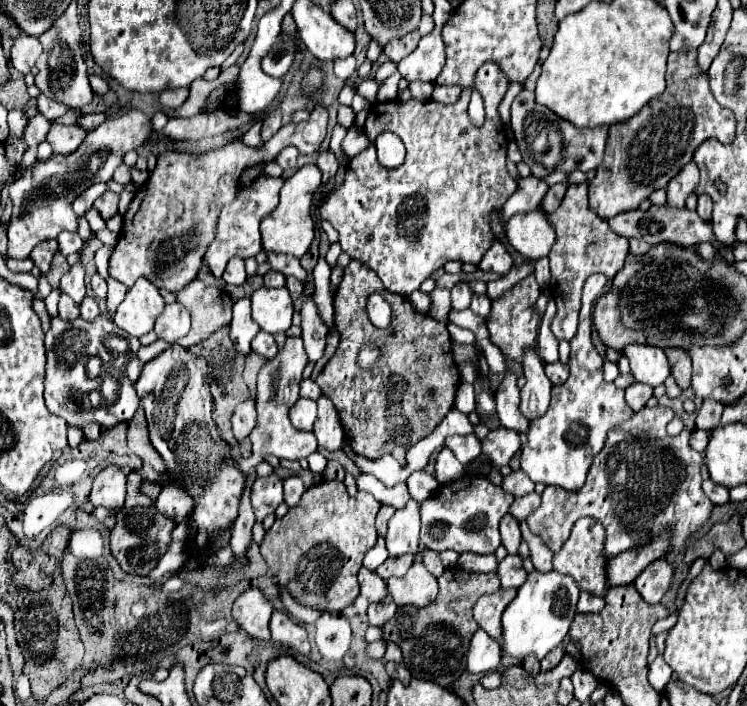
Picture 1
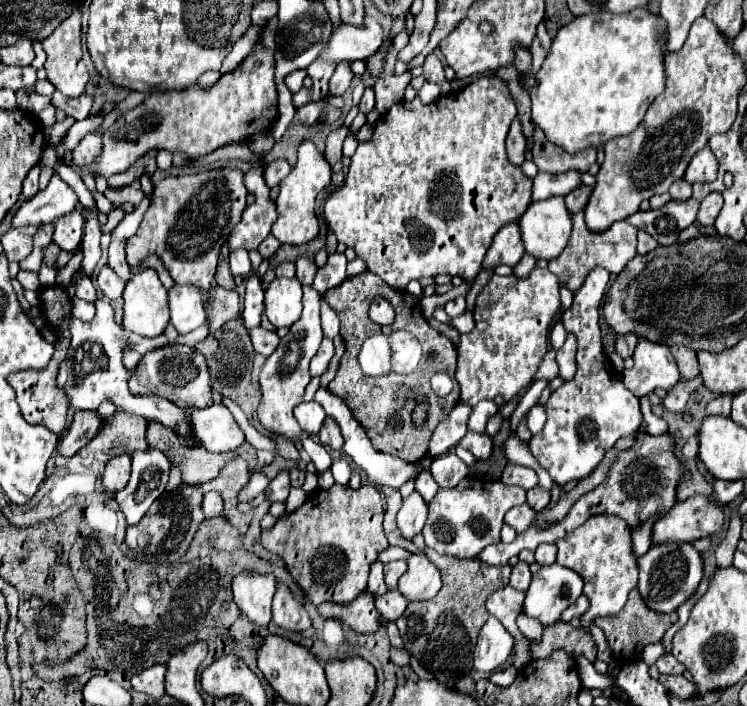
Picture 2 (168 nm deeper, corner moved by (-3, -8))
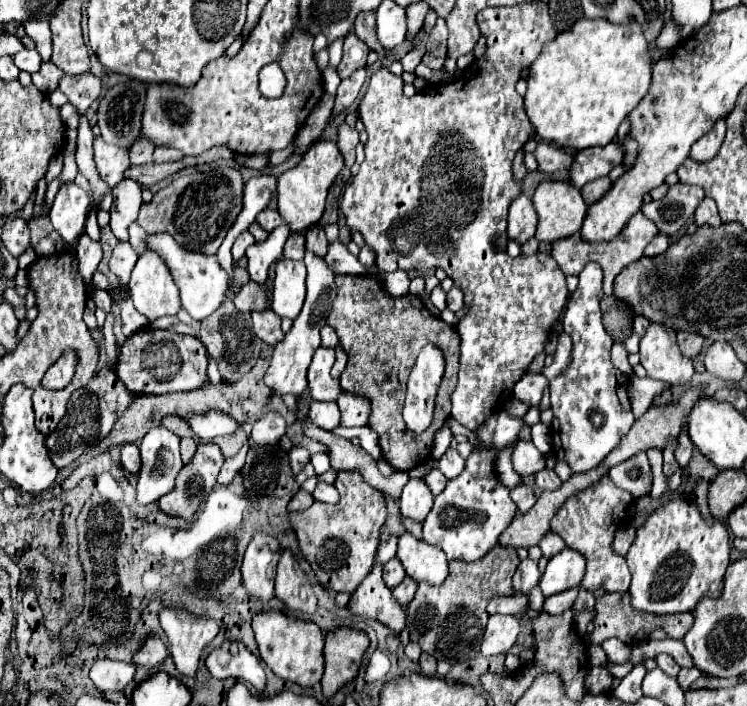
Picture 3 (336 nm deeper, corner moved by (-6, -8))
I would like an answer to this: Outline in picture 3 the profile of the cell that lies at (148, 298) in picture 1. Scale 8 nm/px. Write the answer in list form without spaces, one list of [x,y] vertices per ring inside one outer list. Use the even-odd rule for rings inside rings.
[[[145,251],[139,257],[129,287],[135,309],[149,321],[165,315],[177,315],[181,309],[179,291],[171,273],[155,251]]]

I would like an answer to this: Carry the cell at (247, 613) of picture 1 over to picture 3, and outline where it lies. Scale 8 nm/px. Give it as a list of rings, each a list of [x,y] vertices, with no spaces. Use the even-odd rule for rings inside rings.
[[[257,533],[249,543],[241,565],[241,577],[247,593],[257,601],[273,599],[273,581],[279,557],[279,545],[273,535]]]

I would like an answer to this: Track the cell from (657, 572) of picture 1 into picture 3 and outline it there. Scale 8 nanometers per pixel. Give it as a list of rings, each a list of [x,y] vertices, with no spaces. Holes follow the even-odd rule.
[[[681,497],[647,519],[625,559],[633,573],[629,593],[635,609],[655,615],[685,613],[705,595],[721,595],[721,579],[729,565],[729,531],[723,521],[705,523],[697,505]]]

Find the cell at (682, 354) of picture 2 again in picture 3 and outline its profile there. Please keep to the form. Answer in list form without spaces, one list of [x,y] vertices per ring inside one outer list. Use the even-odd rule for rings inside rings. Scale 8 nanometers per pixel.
[[[683,331],[677,333],[677,345],[687,359],[695,359],[703,351],[703,343],[705,343],[705,339],[701,335],[683,333]]]

